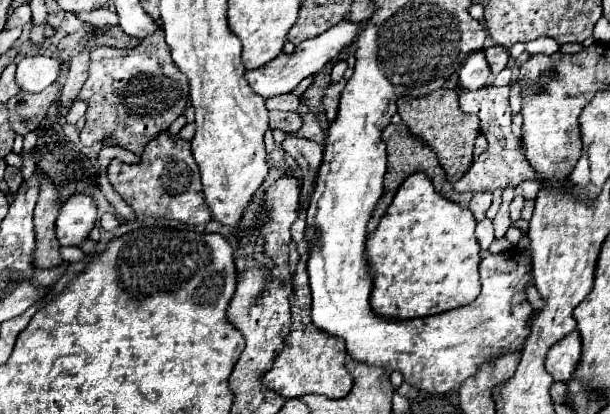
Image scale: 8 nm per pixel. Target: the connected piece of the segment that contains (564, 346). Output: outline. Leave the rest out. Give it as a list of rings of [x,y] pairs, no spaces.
[[[578,331],[568,333],[568,337],[562,337],[556,345],[552,345],[552,349],[546,355],[546,371],[558,379],[558,381],[568,381],[568,377],[572,377],[578,359],[580,359],[580,335]]]

